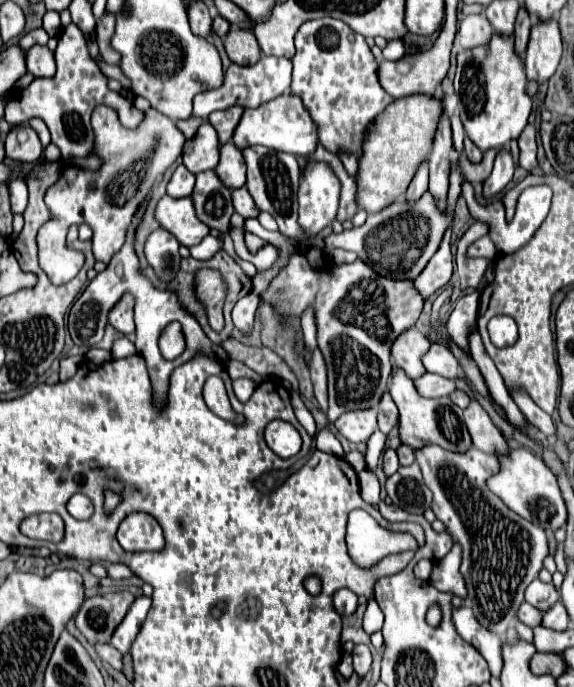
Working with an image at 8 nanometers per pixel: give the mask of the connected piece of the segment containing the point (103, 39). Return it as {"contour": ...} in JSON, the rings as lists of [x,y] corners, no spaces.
{"contour":[[[104,15],[96,21],[96,41],[98,41],[100,53],[112,65],[116,65],[120,61],[120,55],[116,55],[116,51],[112,51],[112,47],[110,47],[110,37],[114,31],[114,19],[116,19],[116,15]]]}

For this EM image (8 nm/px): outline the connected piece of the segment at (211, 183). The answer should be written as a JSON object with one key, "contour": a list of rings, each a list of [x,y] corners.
{"contour":[[[202,171],[196,175],[196,185],[192,191],[192,201],[196,209],[196,217],[216,229],[226,233],[230,227],[230,217],[234,213],[230,189],[224,187],[214,171]]]}

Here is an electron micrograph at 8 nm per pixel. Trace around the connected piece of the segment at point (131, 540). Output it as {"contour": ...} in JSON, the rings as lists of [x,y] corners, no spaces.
{"contour":[[[132,513],[118,527],[118,541],[124,551],[162,551],[166,541],[162,527],[148,513]]]}

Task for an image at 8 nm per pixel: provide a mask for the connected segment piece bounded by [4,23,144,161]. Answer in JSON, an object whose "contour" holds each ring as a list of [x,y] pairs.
{"contour":[[[70,23],[68,27],[62,29],[58,35],[58,47],[54,51],[56,59],[56,75],[50,79],[34,79],[24,91],[20,91],[16,97],[8,99],[4,107],[4,119],[10,125],[20,125],[26,123],[32,117],[44,119],[44,123],[50,129],[52,143],[62,151],[64,159],[72,157],[88,157],[92,153],[92,127],[90,127],[90,115],[96,105],[106,105],[112,107],[118,113],[119,120],[128,129],[138,127],[142,121],[144,113],[132,107],[130,101],[120,97],[118,93],[110,91],[106,87],[106,77],[100,73],[98,65],[88,53],[86,47],[86,37],[82,31]]]}

